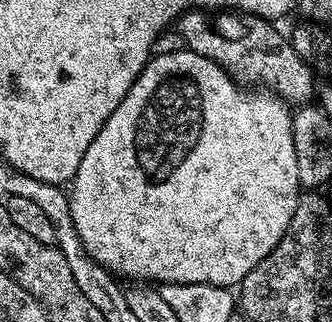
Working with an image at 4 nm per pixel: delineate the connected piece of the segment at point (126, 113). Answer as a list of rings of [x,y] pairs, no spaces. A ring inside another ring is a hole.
[[[187,49],[179,50],[168,51],[165,55],[153,54],[134,81],[130,93],[122,97],[122,105],[118,105],[118,109],[110,113],[110,121],[106,121],[98,137],[90,141],[90,149],[86,149],[82,165],[78,165],[70,184],[70,217],[74,221],[74,229],[78,229],[78,237],[88,256],[116,277],[125,275],[126,278],[132,279],[128,281],[157,279],[157,284],[160,285],[205,283],[232,289],[241,283],[246,273],[250,273],[250,269],[254,269],[254,265],[258,265],[258,261],[267,257],[270,249],[278,245],[278,241],[282,241],[282,233],[286,233],[286,225],[290,225],[290,217],[294,217],[294,209],[300,200],[302,188],[298,181],[298,165],[294,162],[292,111],[271,93],[242,89],[241,84],[219,63]]]

